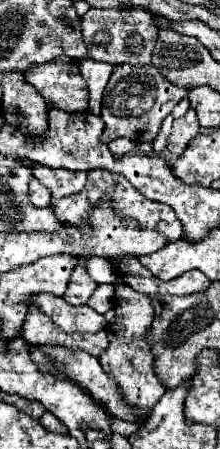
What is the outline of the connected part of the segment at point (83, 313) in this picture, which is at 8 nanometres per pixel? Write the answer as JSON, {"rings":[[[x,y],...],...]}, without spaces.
{"rings":[[[38,293],[30,299],[38,303],[38,307],[64,331],[68,333],[94,333],[106,327],[104,317],[94,317],[94,309],[88,305],[72,307],[62,297],[54,297],[52,293]]]}

